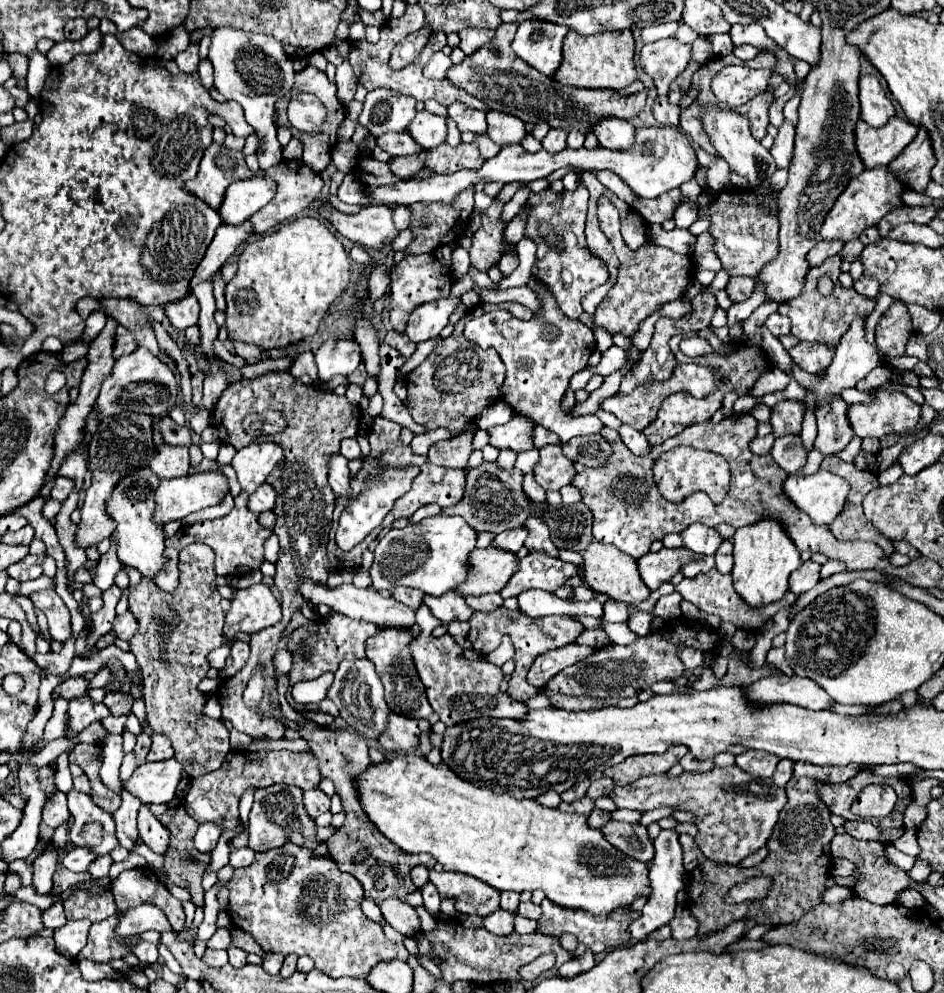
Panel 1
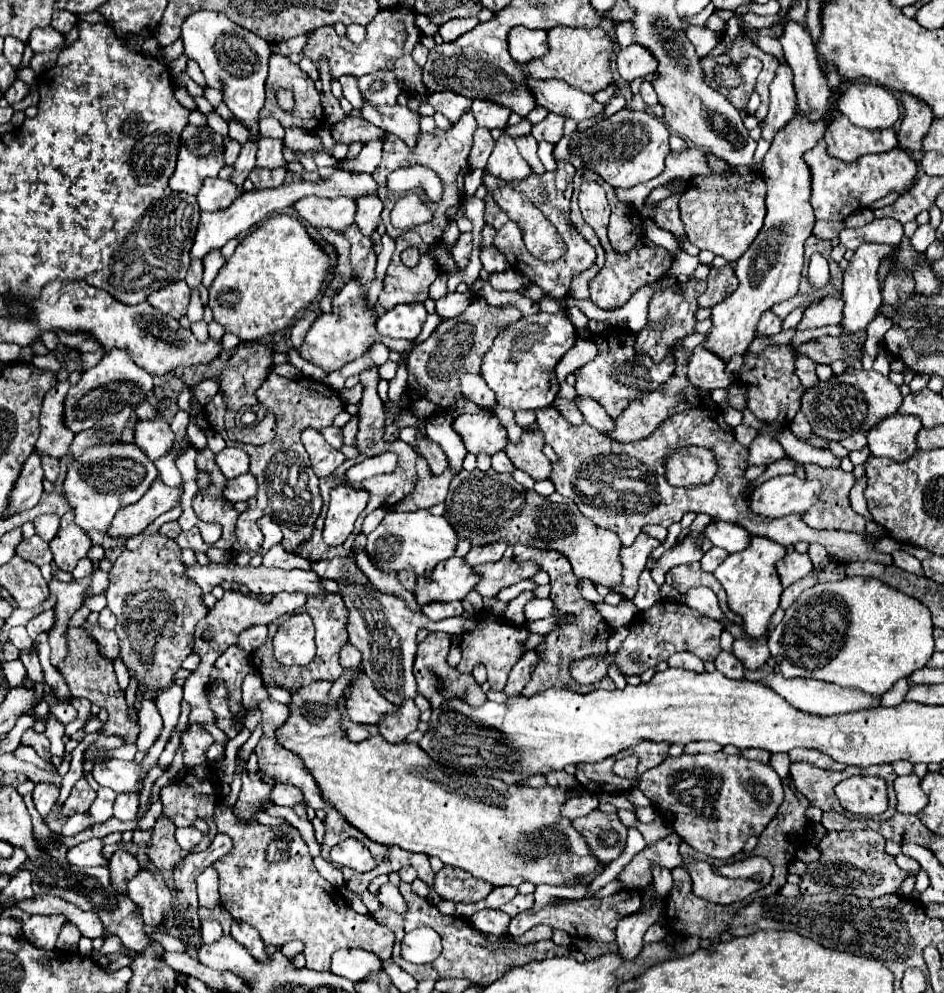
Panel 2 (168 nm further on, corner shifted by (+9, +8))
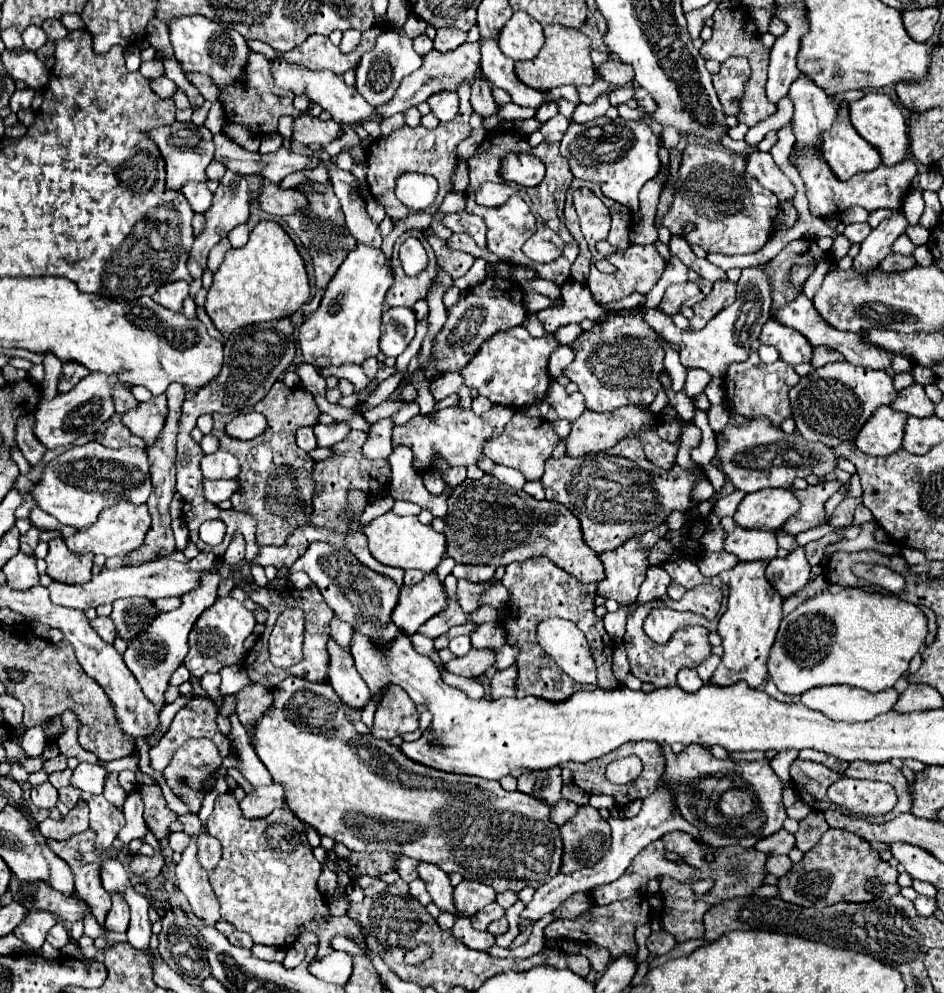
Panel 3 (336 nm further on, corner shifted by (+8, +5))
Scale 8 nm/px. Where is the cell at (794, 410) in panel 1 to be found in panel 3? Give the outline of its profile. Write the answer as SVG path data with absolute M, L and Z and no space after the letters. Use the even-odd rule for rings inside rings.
M759 341L751 343L751 355L747 361L741 363L733 363L731 369L725 375L725 393L727 393L727 401L731 411L745 415L749 419L753 417L767 417L771 421L771 425L779 427L785 419L791 417L791 407L789 407L789 391L797 385L797 381L801 379L793 365L787 365L785 361L775 361L771 365L765 365L759 359L757 349L761 347Z

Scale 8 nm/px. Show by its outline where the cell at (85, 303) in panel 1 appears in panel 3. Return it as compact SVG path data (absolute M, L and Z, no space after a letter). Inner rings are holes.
M67 361L67 365L63 365L63 379L59 381L59 393L67 393L87 375L89 369L85 365L75 365L75 361Z

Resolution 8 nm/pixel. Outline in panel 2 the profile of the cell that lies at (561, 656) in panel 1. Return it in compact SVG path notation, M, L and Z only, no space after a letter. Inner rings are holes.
M534 650L524 652L522 658L514 664L514 668L512 668L512 672L508 676L508 682L506 682L506 686L504 686L502 692L506 696L518 696L522 692L522 688L526 686L526 682L530 680L530 674L534 670L534 664L538 664Z

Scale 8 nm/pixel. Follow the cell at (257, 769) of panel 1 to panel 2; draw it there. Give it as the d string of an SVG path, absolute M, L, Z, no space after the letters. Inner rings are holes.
M186 774L180 782L160 790L162 814L170 818L176 828L190 826L196 818L212 820L212 810L220 800L214 788L214 782L200 782L196 776Z

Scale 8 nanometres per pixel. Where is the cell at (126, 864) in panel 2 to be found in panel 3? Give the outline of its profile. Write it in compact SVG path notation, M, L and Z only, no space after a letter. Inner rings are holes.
M115 893L113 907L105 919L105 927L111 931L125 931L127 925L129 925L129 905L127 901L123 901L123 897L119 897L119 893Z

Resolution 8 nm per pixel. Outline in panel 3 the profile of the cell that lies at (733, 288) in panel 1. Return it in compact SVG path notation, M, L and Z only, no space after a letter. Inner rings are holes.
M729 279L717 281L713 285L713 291L703 301L693 305L695 317L691 319L691 329L693 331L703 329L709 319L713 319L721 309L729 307L733 301L735 301L735 283Z

